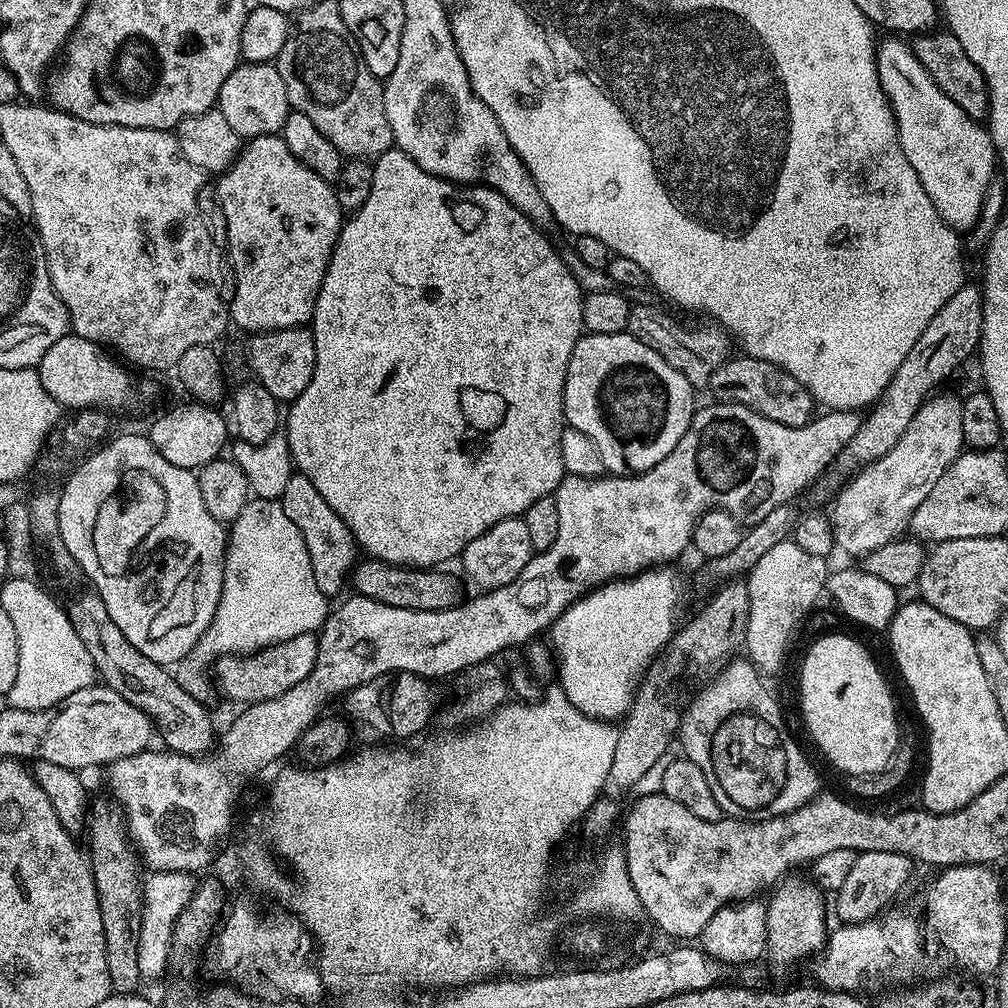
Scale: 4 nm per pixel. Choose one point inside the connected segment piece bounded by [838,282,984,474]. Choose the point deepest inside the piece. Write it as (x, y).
(953, 335)

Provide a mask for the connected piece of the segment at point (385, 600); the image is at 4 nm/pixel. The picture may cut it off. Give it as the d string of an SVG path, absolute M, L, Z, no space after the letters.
M361 559L350 574L350 582L359 595L374 598L384 605L408 610L442 610L455 608L464 594L459 580L446 570L415 569L411 566L386 565L381 560Z

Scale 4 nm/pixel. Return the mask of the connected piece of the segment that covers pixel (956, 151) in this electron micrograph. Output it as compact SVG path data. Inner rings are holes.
M884 38L879 41L876 53L876 69L880 78L880 85L889 102L892 103L892 112L896 116L896 129L902 150L906 154L906 162L914 166L914 174L918 174L918 182L922 182L922 190L930 194L930 202L934 202L934 210L951 228L970 230L978 222L982 214L984 199L988 193L989 184L993 183L998 170L996 148L992 144L992 136L987 127L979 120L971 120L926 74L926 66L918 62L907 43L903 44L900 38Z

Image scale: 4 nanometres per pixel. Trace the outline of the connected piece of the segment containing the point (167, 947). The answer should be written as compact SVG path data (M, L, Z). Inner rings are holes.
M152 872L149 877L142 884L142 911L136 933L138 970L145 981L158 979L170 965L174 926L198 887L197 877L190 872Z

